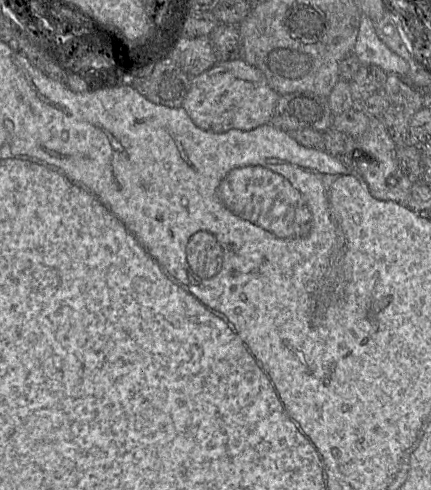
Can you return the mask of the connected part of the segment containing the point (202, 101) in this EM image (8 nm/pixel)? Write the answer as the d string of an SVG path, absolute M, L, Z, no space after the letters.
M238 58L218 61L203 73L191 77L190 88L181 107L193 123L205 131L249 131L270 122L279 97L261 70Z

